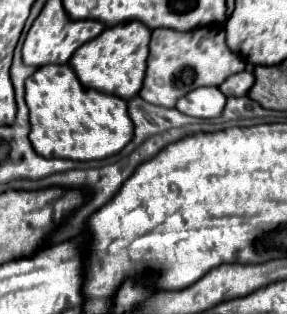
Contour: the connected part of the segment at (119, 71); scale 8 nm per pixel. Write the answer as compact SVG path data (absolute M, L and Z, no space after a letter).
M128 21L108 27L106 31L102 31L102 35L98 35L98 39L92 39L90 43L86 43L86 47L78 47L78 51L70 57L70 67L76 71L76 77L84 87L128 101L138 95L144 83L150 33L152 31L140 21Z

